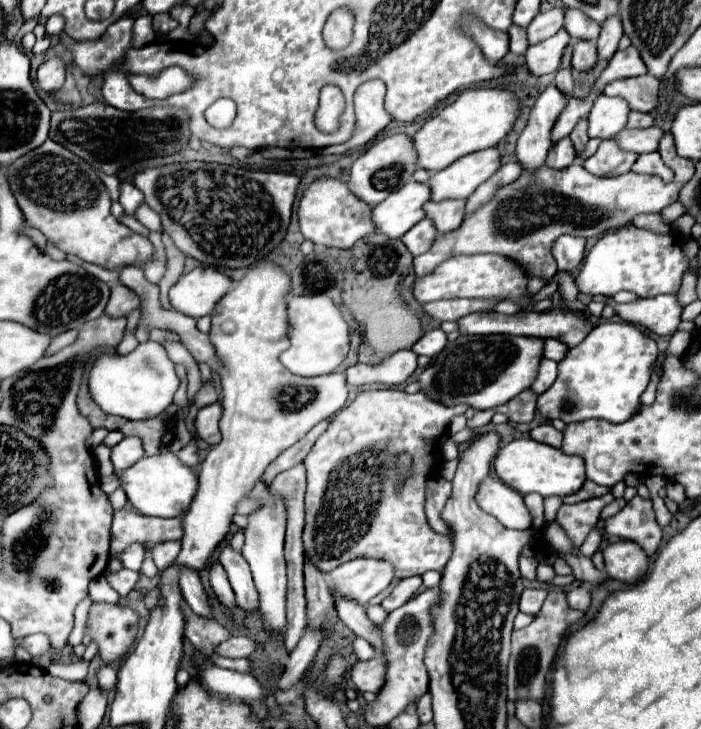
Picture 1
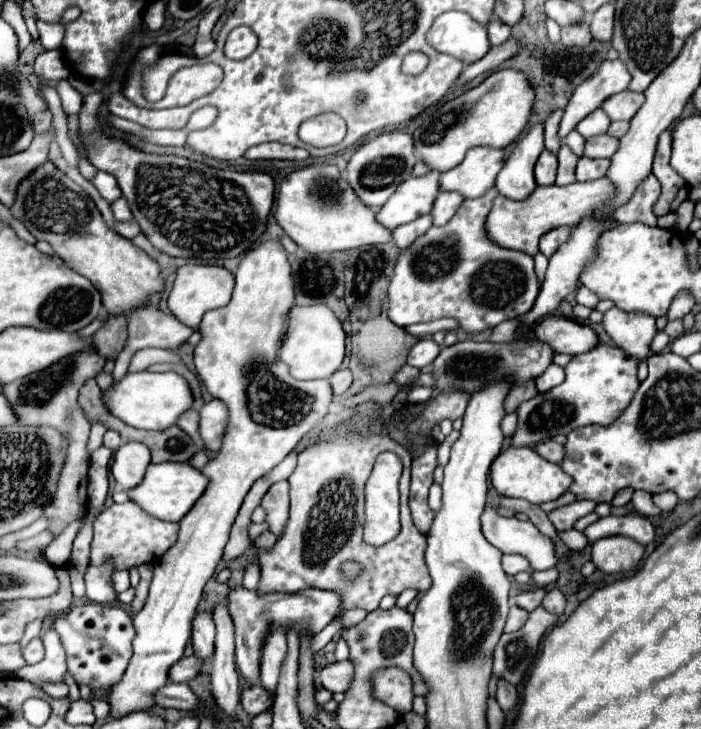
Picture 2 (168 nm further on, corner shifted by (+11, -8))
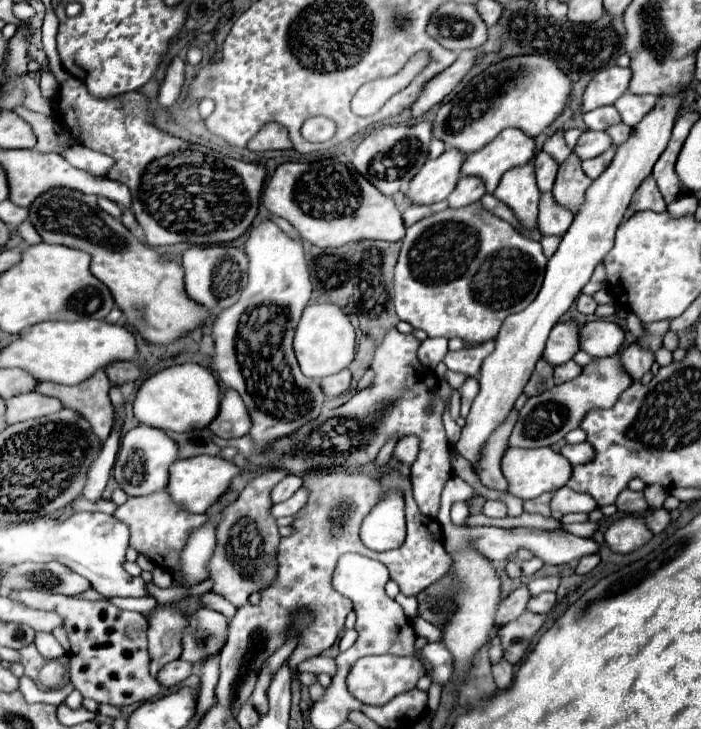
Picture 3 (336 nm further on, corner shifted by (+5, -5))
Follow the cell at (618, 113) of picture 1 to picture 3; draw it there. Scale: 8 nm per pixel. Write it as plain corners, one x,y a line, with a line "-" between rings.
601,106
591,112
585,112
585,124
591,130
607,130
613,124
619,124
621,116
615,106

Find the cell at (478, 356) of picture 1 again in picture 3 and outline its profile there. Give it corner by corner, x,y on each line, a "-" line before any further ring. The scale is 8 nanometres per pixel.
573,320
555,324
555,328
549,334
543,356
547,356
547,360
551,360
551,364
555,364
555,366
569,362
581,350
579,330
581,330
581,326

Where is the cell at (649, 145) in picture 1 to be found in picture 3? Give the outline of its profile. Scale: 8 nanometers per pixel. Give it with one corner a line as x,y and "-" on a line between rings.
585,130
585,132
579,136
573,152
575,152
575,156
579,156
581,160
587,160
587,158
599,156
603,150
607,150
607,148
611,148
611,146
613,146
613,144
611,144
611,138
609,138
605,132

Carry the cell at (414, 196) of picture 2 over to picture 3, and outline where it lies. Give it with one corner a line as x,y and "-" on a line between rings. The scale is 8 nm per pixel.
447,148
439,158
427,160
427,164
423,164
421,172
417,172
415,180
411,180
411,186
405,192
407,202
433,204
445,200
461,178
463,162
465,154
457,148

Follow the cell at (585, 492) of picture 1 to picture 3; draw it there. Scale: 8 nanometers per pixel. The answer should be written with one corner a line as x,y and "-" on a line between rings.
541,494
533,500
523,502
523,510
525,512
533,512
533,514
541,514
541,516
551,517
550,502
553,494

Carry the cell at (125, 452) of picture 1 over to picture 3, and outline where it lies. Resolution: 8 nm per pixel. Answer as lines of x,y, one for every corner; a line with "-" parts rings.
135,426
121,438
121,448
113,466
113,476
127,496
147,496
167,488
169,466
177,460
179,446
163,430
151,426

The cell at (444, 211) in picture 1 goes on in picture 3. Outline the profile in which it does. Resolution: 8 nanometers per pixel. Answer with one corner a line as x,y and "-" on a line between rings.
463,176
455,190
449,194
447,202
451,208
463,208
477,202
485,194
485,184
479,176

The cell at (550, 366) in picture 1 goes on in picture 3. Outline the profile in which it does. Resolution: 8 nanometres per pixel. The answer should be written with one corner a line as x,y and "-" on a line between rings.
573,360
555,366
555,384
563,384
563,382
569,382
569,380
577,378
581,374
581,370
583,368
577,362
573,362

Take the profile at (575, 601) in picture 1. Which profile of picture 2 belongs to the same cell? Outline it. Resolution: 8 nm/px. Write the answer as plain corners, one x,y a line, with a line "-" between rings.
553,589
553,591
549,591
549,593
545,595
543,605
545,605
547,611
553,611
555,615
563,615
567,601
565,601
565,595
563,595
559,589

